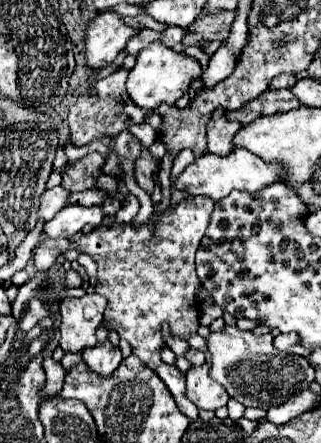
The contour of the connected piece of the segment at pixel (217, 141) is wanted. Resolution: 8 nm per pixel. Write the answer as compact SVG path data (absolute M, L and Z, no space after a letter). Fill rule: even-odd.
M218 109L208 121L208 151L214 155L226 155L232 151L232 137L240 129L240 123L228 121L226 111Z

